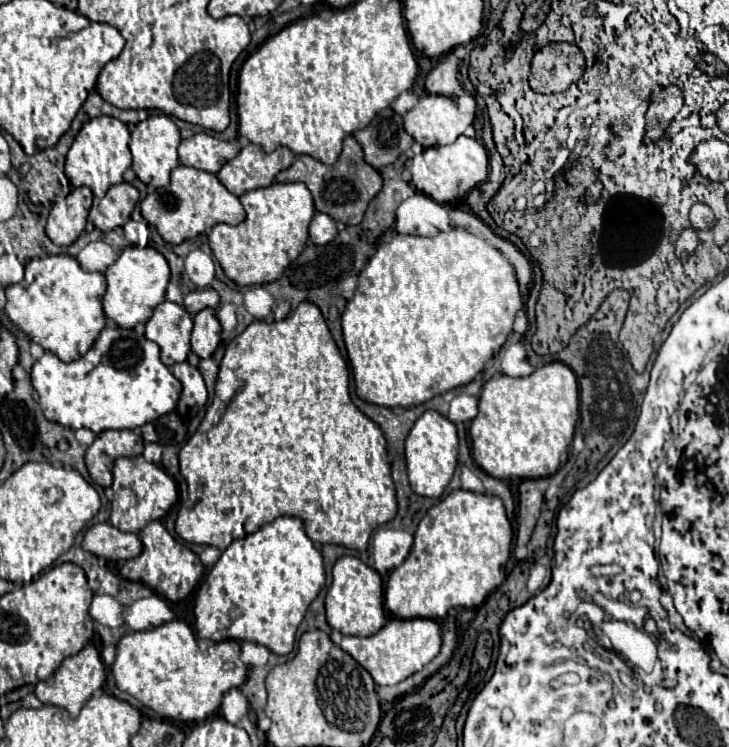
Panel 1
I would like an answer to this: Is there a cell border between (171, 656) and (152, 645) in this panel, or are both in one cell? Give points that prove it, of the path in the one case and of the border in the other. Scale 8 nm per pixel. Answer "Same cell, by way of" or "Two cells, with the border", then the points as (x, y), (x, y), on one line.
Same cell, by way of (168, 645)

